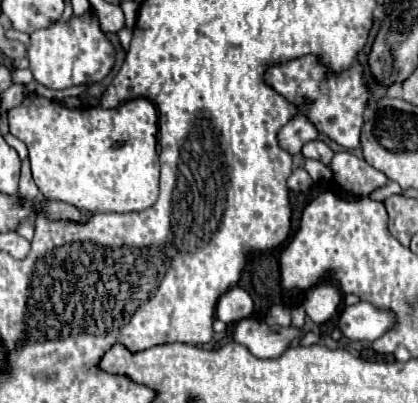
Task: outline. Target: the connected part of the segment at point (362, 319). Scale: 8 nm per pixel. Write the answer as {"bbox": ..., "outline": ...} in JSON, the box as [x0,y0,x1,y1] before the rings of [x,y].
{"bbox":[337,301,395,341],"outline":[[[359,301],[355,305],[347,305],[341,311],[337,319],[337,329],[353,341],[375,341],[387,329],[391,329],[393,323],[395,319],[391,313]]]}

